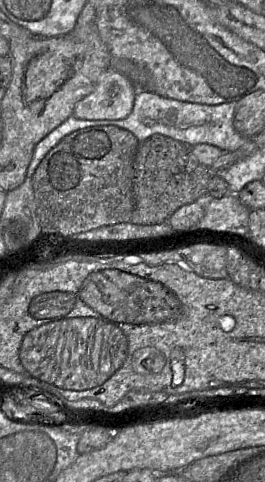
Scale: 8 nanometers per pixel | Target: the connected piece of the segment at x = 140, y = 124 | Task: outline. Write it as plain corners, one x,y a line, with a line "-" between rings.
137,90
131,112
124,119
115,120
82,120
71,115
62,124
46,135
34,148
33,156
27,169
26,178
32,178
38,165
46,154
61,139
70,133
85,127
113,125
131,132
139,142
154,134
161,134
189,146
210,144
223,152
234,152
240,149
249,139
233,126
235,102
218,105
206,105
162,97
149,90

